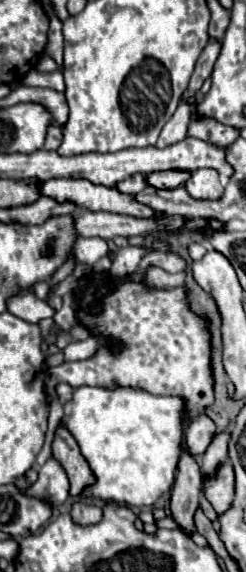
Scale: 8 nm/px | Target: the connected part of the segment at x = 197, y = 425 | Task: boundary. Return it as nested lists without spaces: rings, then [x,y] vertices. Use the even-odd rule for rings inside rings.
[[[198,415],[186,429],[186,443],[194,457],[202,455],[216,433],[216,425],[208,415]]]

